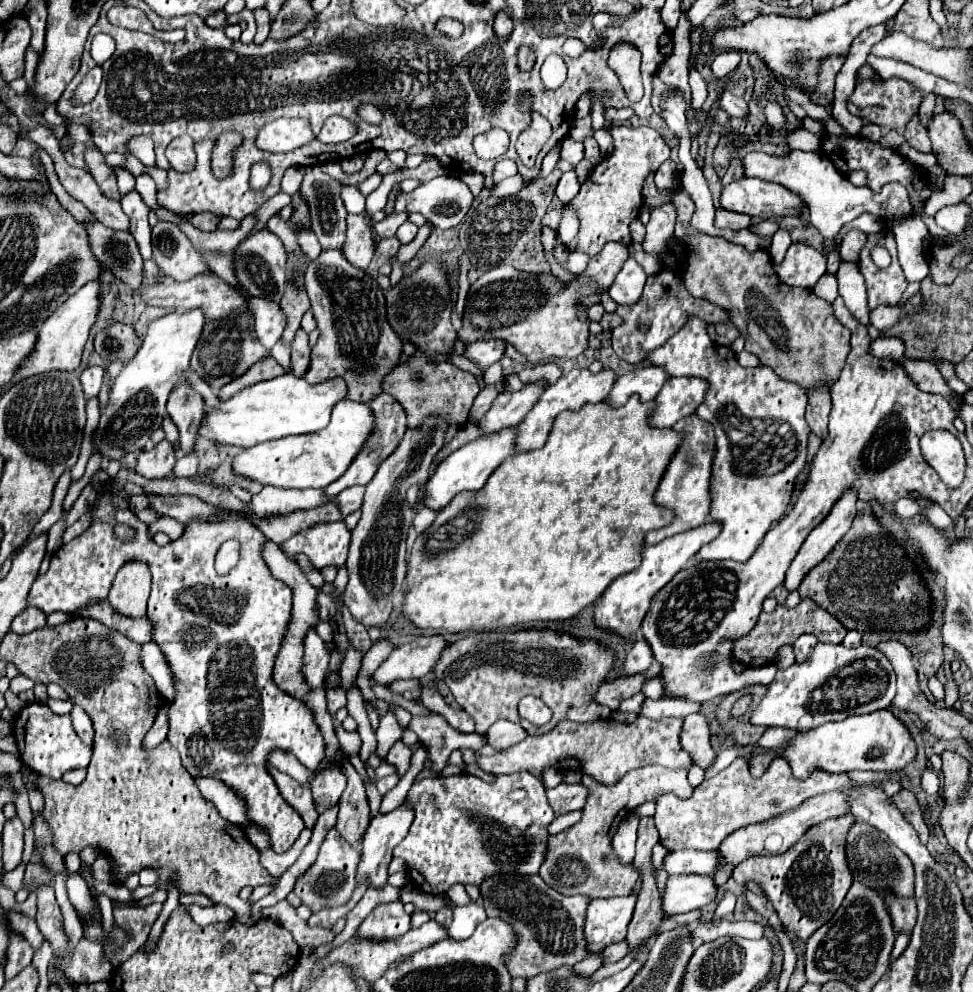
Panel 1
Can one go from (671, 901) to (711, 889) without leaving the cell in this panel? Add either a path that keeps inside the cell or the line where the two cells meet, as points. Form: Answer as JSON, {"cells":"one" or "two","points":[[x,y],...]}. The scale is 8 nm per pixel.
{"cells":"one","points":[[691,894]]}

